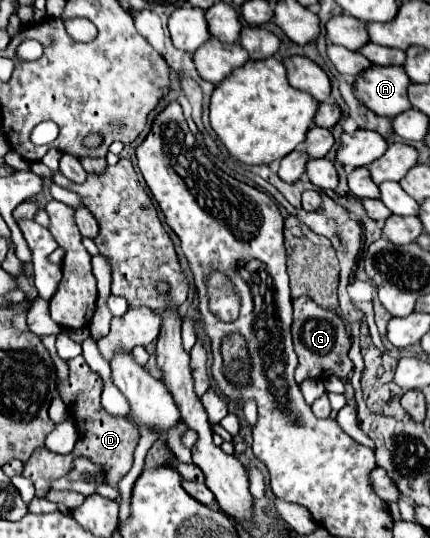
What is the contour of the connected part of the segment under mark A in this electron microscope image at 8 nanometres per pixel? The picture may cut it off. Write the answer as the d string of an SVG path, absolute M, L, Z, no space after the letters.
M373 65L355 81L357 99L377 115L397 117L411 109L407 87L409 75L403 67L377 67Z

